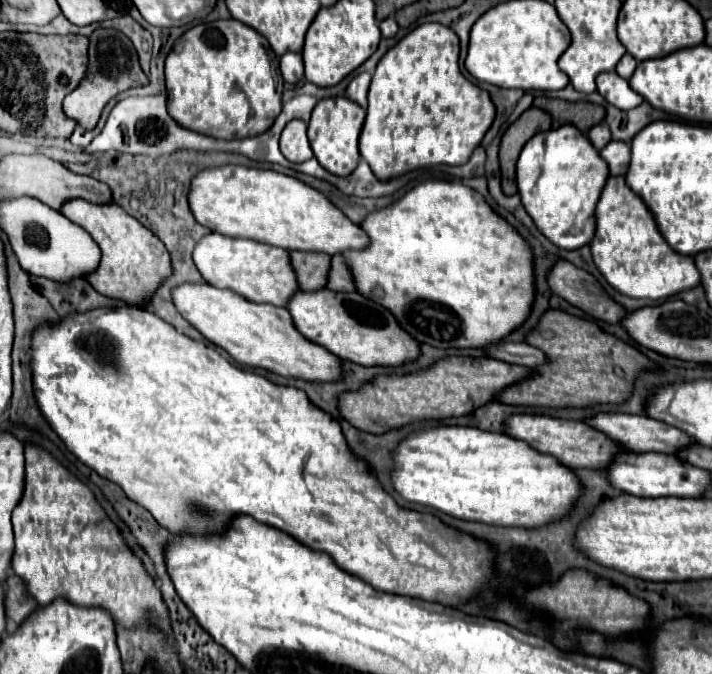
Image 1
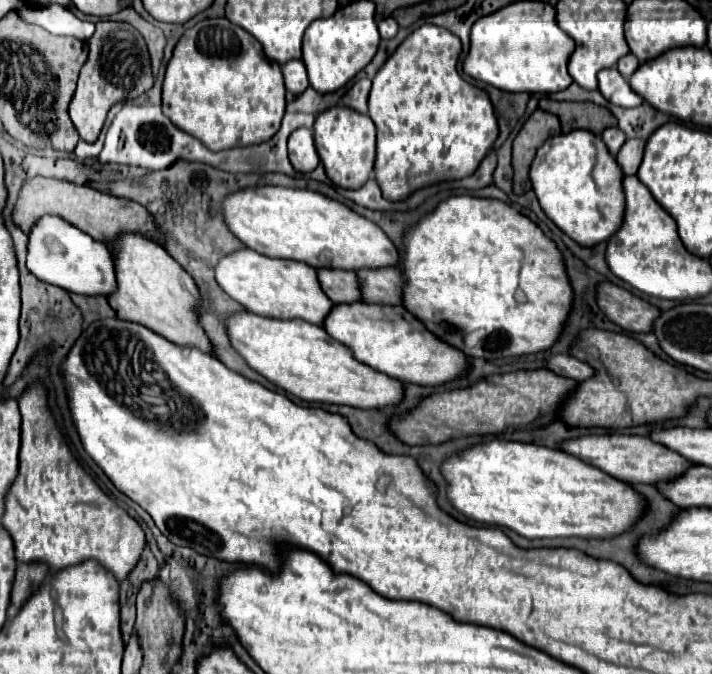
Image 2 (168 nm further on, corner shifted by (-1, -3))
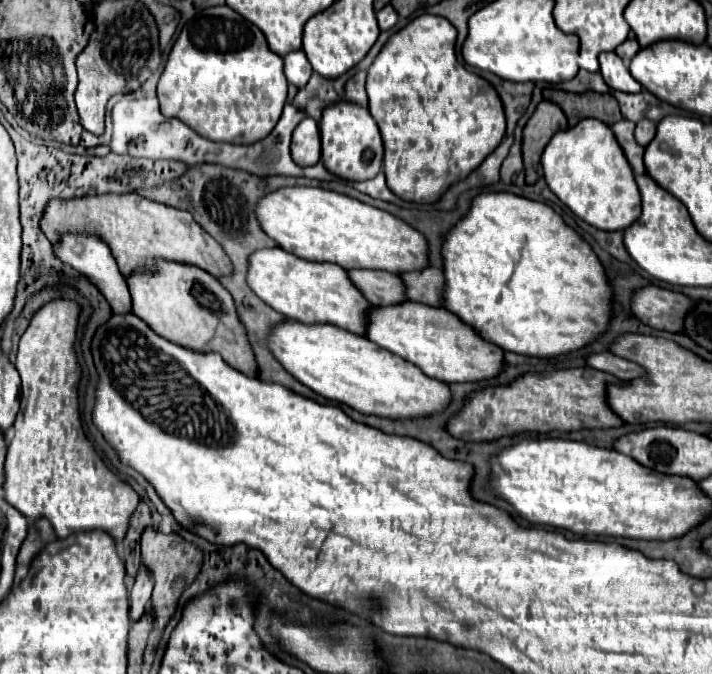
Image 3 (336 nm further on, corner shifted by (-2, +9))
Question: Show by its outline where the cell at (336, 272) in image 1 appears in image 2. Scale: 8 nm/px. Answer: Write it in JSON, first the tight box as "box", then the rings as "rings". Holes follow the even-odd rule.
{"box":[356,268,402,304],"rings":[[[382,268],[356,270],[362,300],[376,304],[402,304],[402,272]]]}

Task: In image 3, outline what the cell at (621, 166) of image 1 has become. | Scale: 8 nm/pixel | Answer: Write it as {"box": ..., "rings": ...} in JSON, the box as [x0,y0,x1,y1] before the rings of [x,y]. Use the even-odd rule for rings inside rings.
{"box":[635,118,657,146],"rings":[[[643,118],[643,120],[639,120],[639,122],[637,122],[637,128],[635,128],[635,140],[637,140],[639,144],[647,146],[647,144],[653,140],[655,130],[657,130],[657,124],[655,124],[653,120]]]}

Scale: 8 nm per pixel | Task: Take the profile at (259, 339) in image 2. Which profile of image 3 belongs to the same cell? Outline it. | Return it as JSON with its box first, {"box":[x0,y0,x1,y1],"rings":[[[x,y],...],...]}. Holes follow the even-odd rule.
{"box":[269,320,453,420],"rings":[[[295,320],[281,322],[269,338],[273,356],[283,368],[313,392],[351,406],[361,414],[389,420],[425,418],[443,412],[453,394],[447,384],[425,376],[407,360],[391,356],[391,352],[371,344],[363,336],[355,336],[331,324],[301,324]]]}

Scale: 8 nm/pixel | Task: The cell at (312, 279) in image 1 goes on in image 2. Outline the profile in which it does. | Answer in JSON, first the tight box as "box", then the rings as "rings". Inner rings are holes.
{"box":[318,268,360,302],"rings":[[[322,268],[318,270],[318,282],[324,290],[324,294],[334,302],[354,302],[360,300],[360,290],[358,290],[358,280],[356,274],[350,270],[332,270],[332,268]]]}

